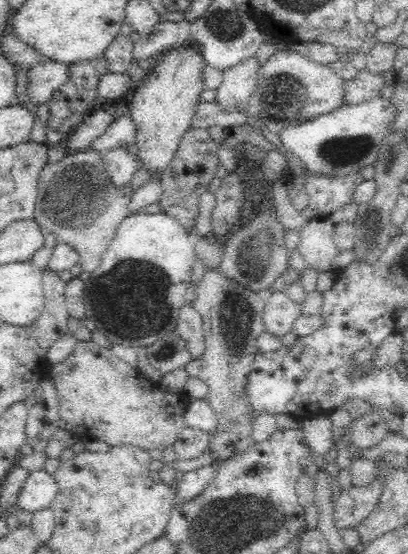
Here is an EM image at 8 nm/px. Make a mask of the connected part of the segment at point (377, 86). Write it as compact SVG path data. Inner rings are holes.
M363 69L352 79L346 80L343 103L345 105L358 105L358 103L368 101L372 97L381 96L380 91L384 86L383 74L373 74Z

